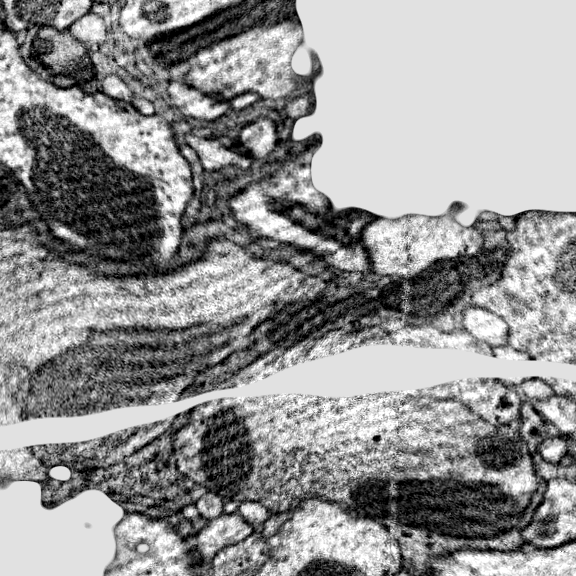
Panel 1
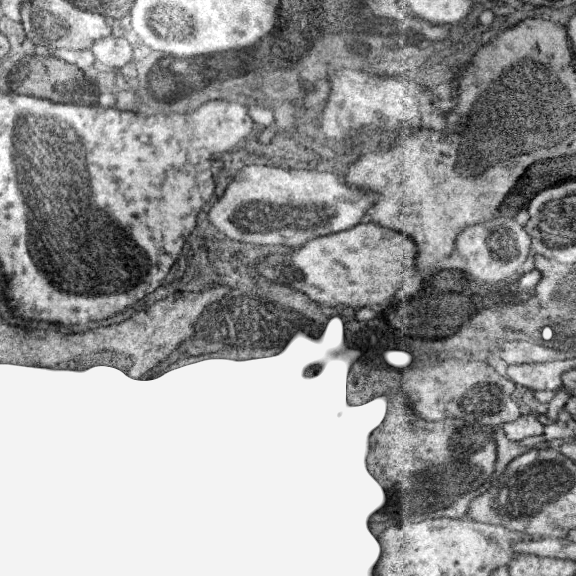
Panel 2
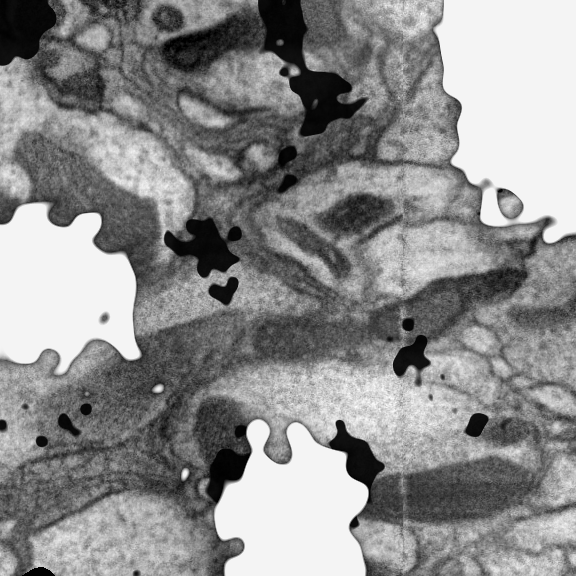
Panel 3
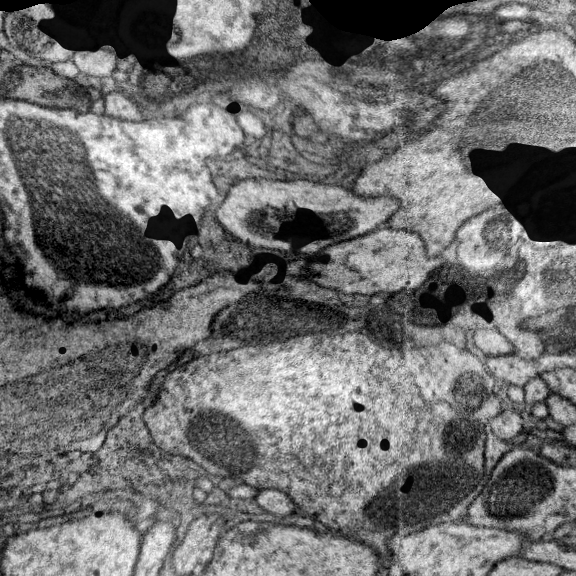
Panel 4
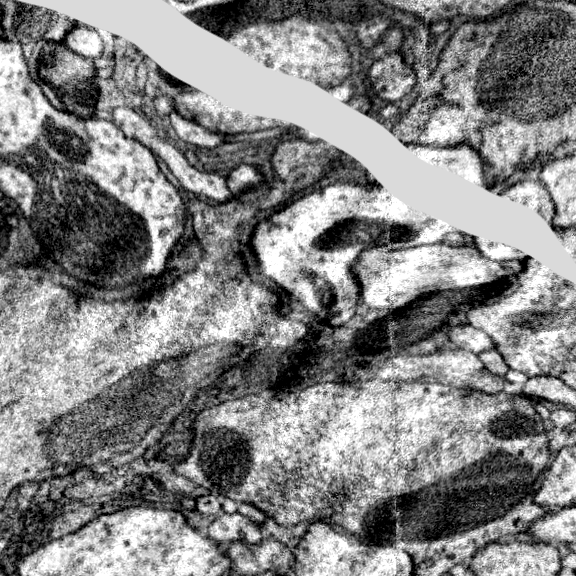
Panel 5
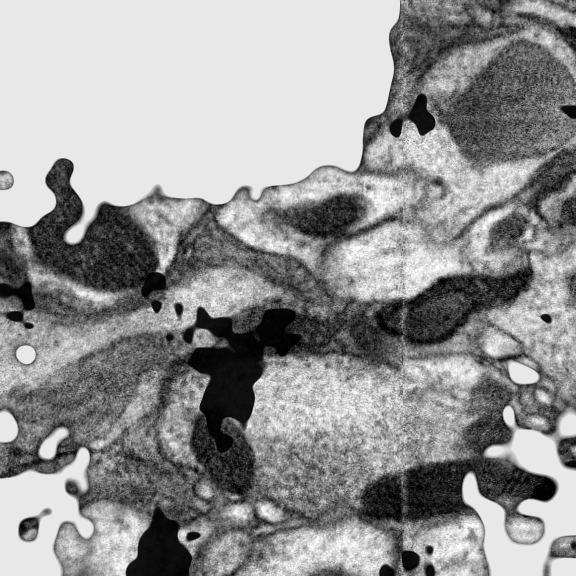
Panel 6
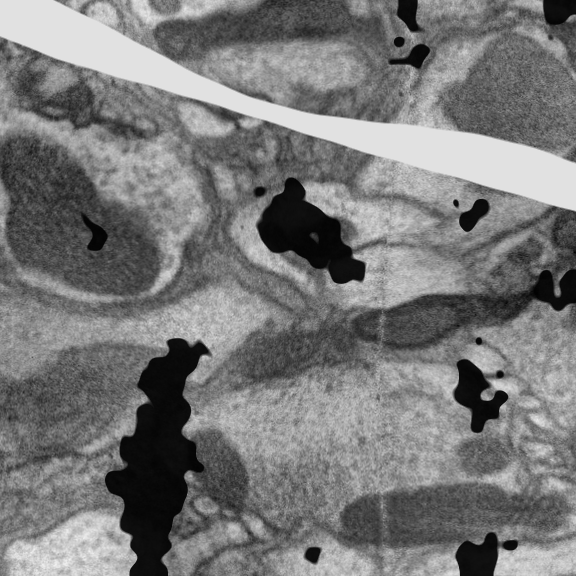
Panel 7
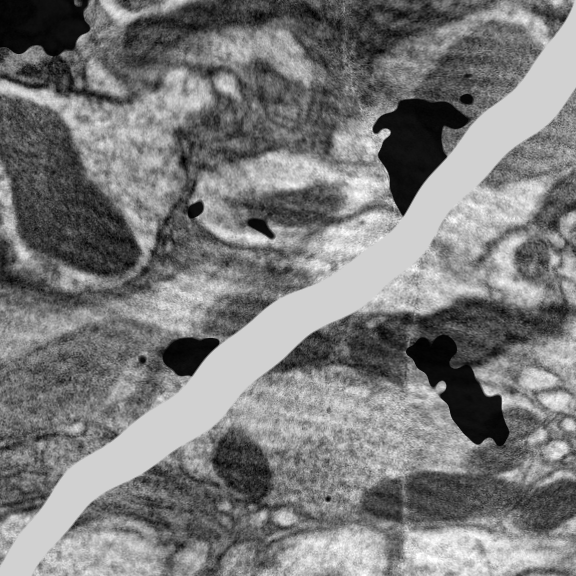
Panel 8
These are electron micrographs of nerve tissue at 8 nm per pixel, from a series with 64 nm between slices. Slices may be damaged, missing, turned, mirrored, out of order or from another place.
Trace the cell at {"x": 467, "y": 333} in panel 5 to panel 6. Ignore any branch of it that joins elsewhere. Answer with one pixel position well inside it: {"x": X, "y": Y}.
{"x": 494, "y": 345}

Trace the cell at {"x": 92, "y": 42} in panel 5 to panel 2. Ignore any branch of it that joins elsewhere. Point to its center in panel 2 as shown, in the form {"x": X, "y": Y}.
{"x": 116, "y": 53}

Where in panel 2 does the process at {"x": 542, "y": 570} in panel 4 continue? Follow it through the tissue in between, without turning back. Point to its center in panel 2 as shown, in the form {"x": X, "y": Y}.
{"x": 530, "y": 574}

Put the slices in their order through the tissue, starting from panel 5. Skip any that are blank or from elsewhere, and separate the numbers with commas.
5, 3, 1, 7, 6, 8, 4, 2

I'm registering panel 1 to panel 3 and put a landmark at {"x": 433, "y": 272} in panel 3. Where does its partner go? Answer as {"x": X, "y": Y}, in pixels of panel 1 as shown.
{"x": 432, "y": 251}

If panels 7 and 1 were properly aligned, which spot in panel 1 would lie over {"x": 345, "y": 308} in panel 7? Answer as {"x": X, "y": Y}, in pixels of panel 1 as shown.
{"x": 374, "y": 276}

